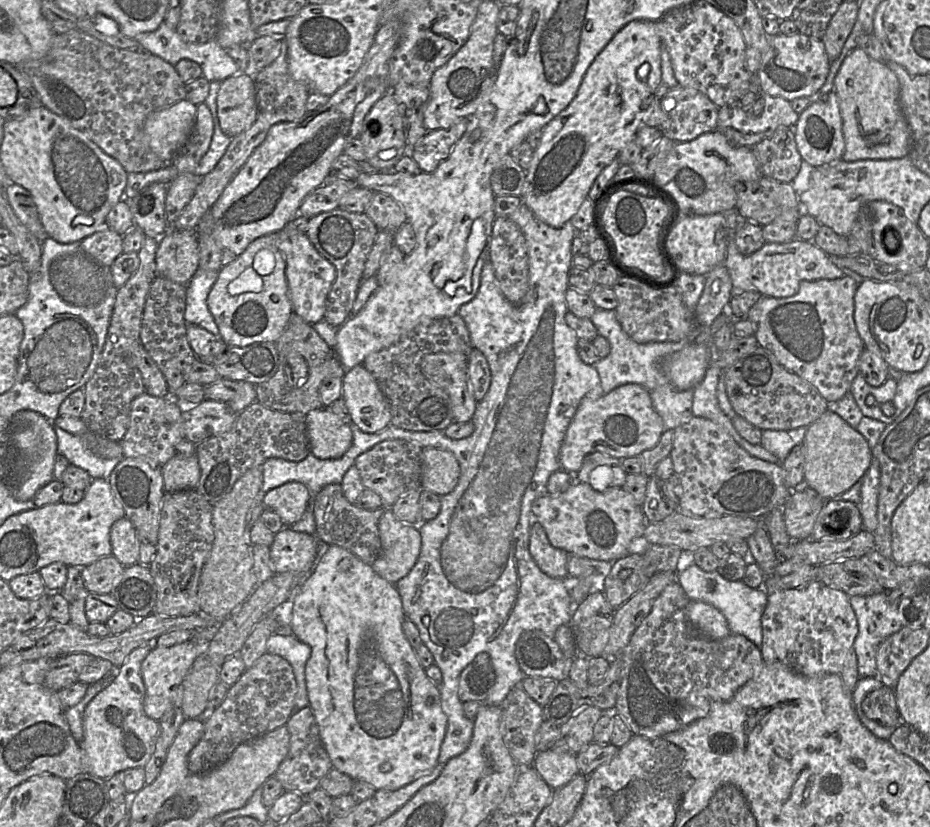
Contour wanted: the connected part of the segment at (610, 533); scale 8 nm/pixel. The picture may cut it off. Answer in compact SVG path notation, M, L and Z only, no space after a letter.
M590 483L572 484L559 495L545 494L531 505L532 516L543 526L550 543L568 554L614 562L628 554L630 542L643 536L646 526L642 508L622 487L596 490Z

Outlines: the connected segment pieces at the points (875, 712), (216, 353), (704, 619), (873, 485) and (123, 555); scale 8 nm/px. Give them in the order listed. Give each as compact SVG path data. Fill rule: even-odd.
M883 685L869 692L862 701L862 711L871 720L884 726L896 727L902 722L898 711L895 691Z
M187 324L187 337L188 337L190 346L193 352L195 353L197 359L199 359L200 361L206 364L212 364L214 361L220 358L221 355L224 354L229 347L237 347L237 346L228 346L221 336L216 336L212 334L211 332L209 332L208 330L206 330L205 328L200 327L199 325L196 325L196 324Z
M690 601L686 615L690 625L699 634L710 639L721 639L731 633L723 614L710 604Z
M873 457L869 469L862 477L861 502L858 504L863 530L874 533L877 528L878 518L878 493L880 485L879 461Z
M127 517L117 520L111 527L110 541L112 555L124 566L139 562L138 534Z

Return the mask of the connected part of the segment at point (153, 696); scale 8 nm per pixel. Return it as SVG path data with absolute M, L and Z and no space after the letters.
M191 640L171 647L155 646L142 662L141 672L145 686L144 712L160 721L173 705L181 707L181 684L190 671L194 661L206 651L208 640Z

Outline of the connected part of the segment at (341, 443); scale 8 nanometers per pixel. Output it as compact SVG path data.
M329 408L312 410L305 416L310 453L319 459L342 457L352 445L349 423Z

